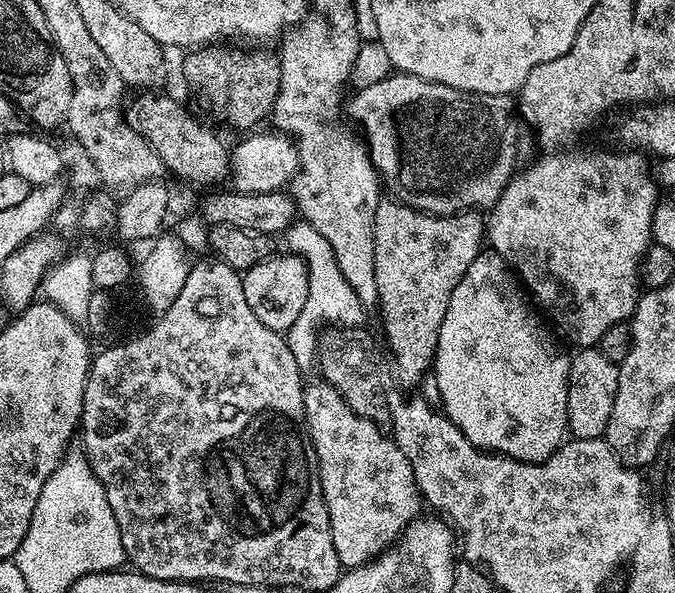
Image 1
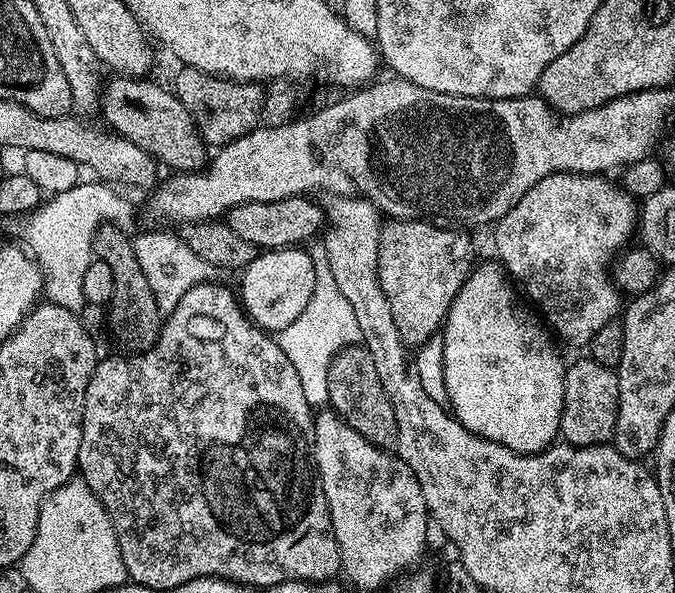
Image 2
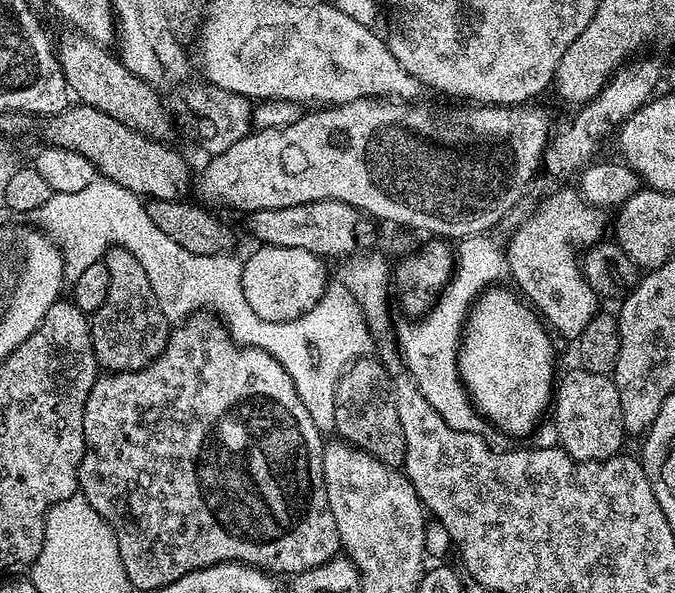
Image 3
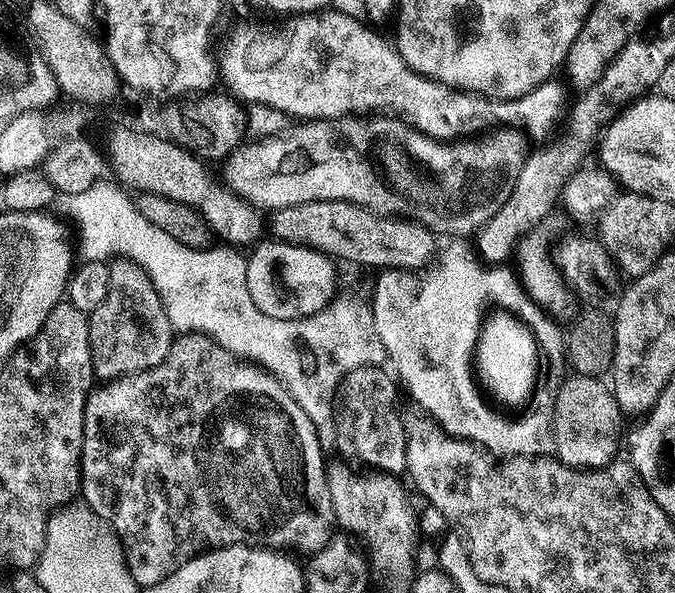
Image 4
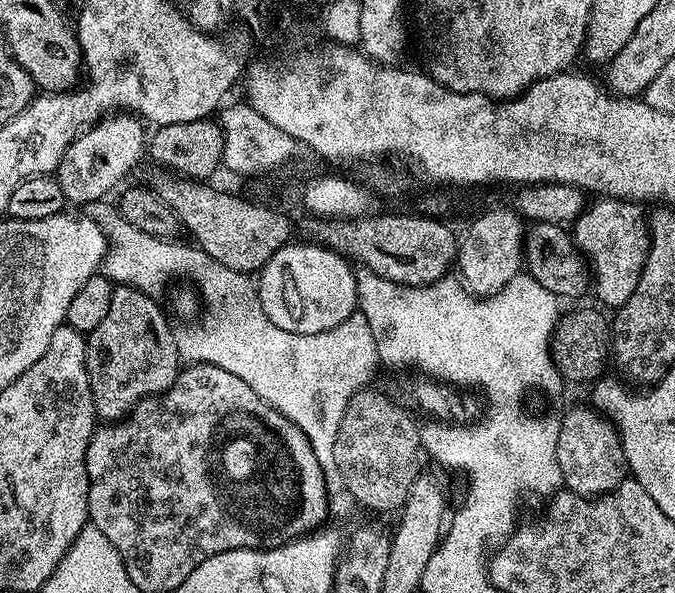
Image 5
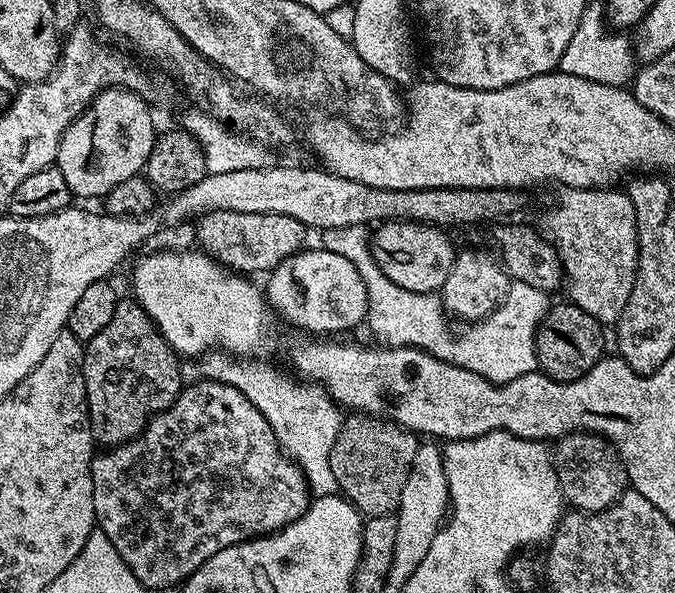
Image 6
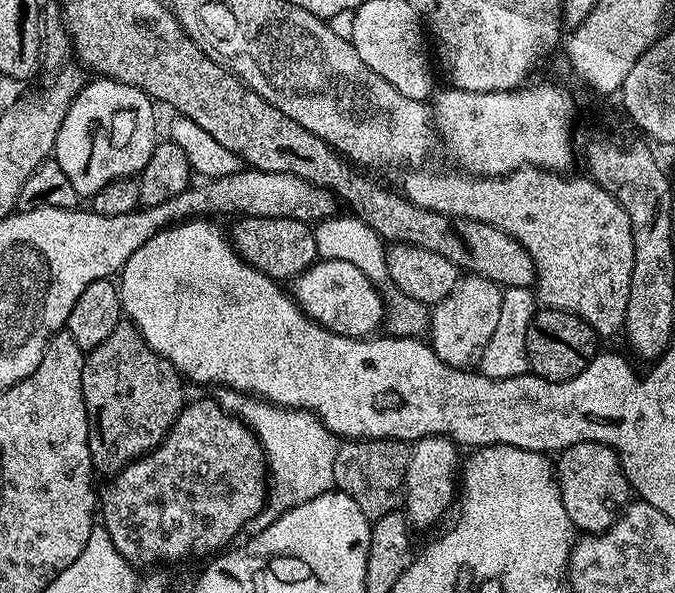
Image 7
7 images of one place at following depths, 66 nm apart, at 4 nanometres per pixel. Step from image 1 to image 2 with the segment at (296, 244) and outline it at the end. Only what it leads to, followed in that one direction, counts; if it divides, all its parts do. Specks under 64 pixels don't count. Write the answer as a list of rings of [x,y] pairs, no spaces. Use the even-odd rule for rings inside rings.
[[[313,243],[309,252],[314,262],[314,291],[310,296],[310,302],[306,302],[306,310],[302,310],[302,314],[298,314],[298,318],[294,318],[294,322],[290,322],[286,330],[278,333],[278,343],[282,354],[290,358],[290,366],[298,370],[306,402],[313,406],[324,406],[328,404],[328,379],[334,358],[342,349],[359,345],[361,339],[358,318],[350,302],[346,302],[342,290],[338,290],[334,274],[330,274],[329,259],[326,258],[323,243]]]

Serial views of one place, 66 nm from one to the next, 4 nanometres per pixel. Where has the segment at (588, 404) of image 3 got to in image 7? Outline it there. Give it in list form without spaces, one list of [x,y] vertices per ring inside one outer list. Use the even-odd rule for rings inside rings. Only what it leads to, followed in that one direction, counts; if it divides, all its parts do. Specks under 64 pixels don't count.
[[[589,440],[578,442],[555,457],[554,467],[556,480],[560,484],[562,506],[566,506],[566,514],[573,529],[584,534],[607,532],[608,527],[620,519],[624,509],[628,507],[630,485],[624,477],[619,456],[607,444]]]

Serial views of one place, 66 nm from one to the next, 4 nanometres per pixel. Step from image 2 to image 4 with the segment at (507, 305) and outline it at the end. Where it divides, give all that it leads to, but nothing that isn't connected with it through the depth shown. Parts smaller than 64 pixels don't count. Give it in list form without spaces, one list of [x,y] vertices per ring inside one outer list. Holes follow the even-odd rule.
[[[496,310],[483,321],[477,338],[474,370],[487,391],[492,391],[504,404],[527,405],[537,391],[536,375],[542,372],[542,351],[536,335],[511,311]]]

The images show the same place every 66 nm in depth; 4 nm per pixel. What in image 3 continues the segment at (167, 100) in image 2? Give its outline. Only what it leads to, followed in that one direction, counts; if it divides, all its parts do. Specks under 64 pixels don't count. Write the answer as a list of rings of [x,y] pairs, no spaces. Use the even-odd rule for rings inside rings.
[[[79,34],[72,36],[58,46],[58,59],[69,91],[81,103],[94,106],[96,110],[109,114],[128,128],[160,140],[165,139],[164,136],[172,127],[172,120],[160,102],[159,91],[144,79],[138,78],[121,63],[119,57],[113,53],[111,55],[107,47]]]

